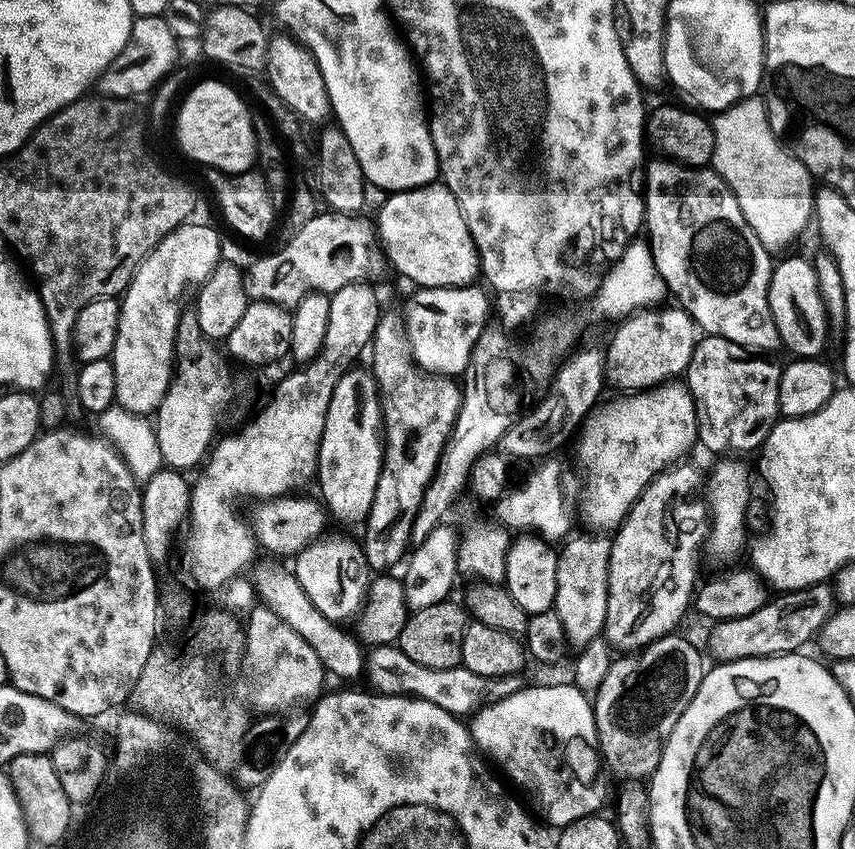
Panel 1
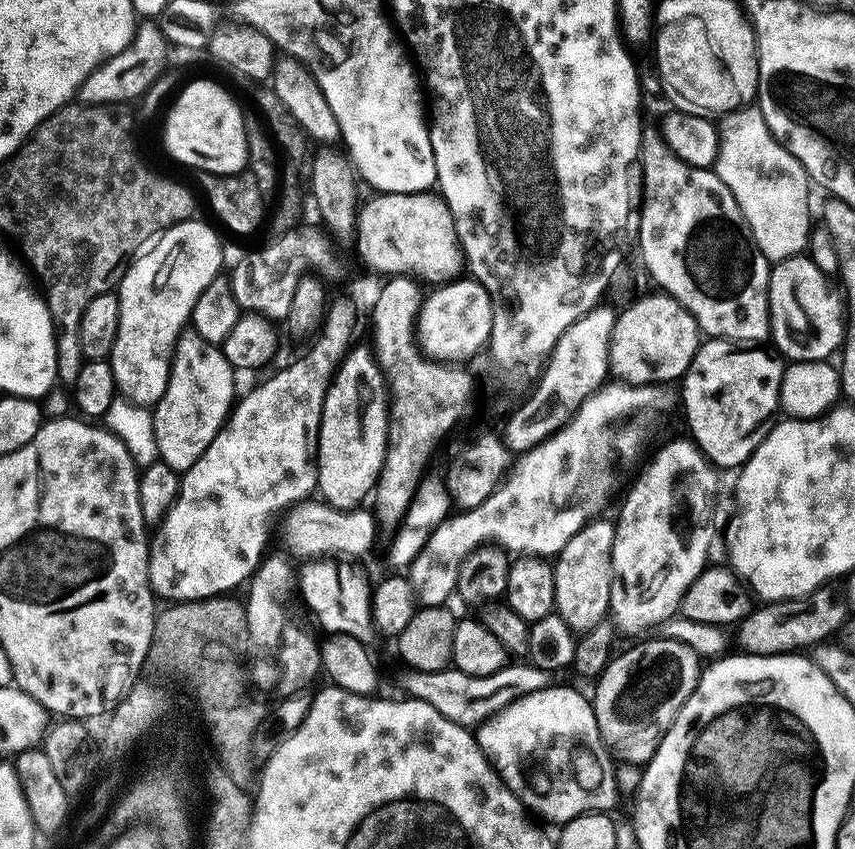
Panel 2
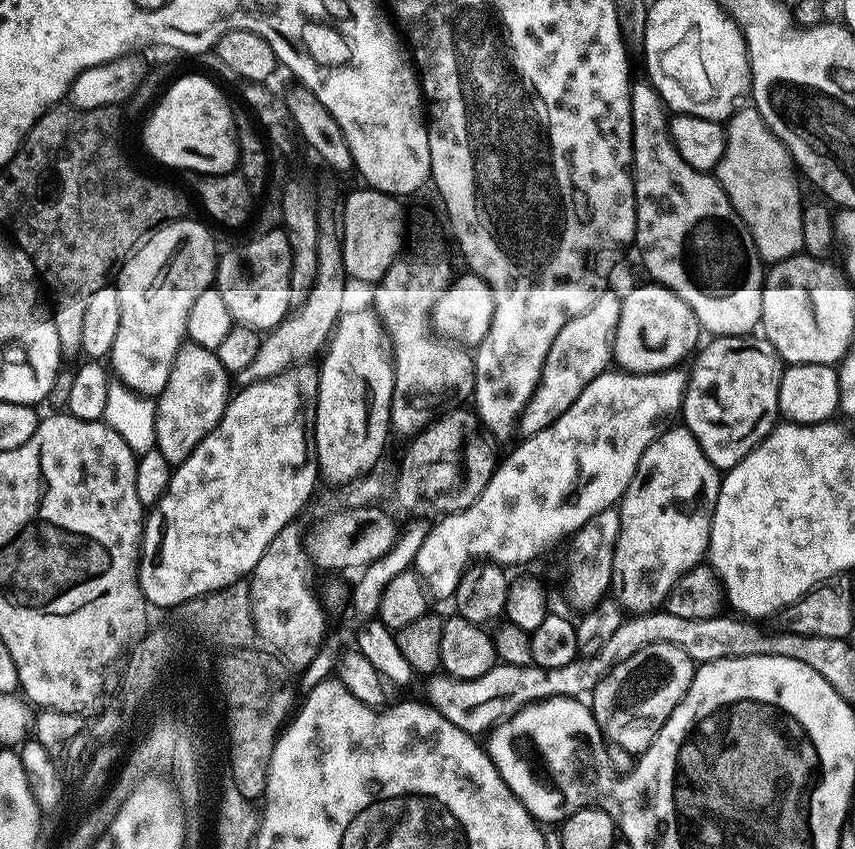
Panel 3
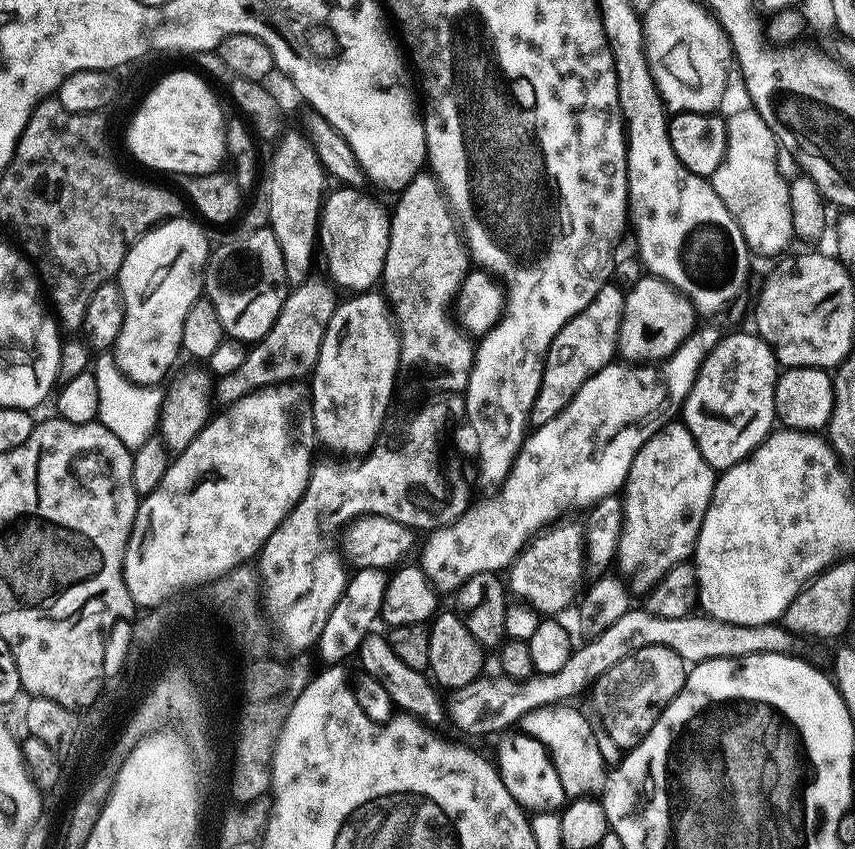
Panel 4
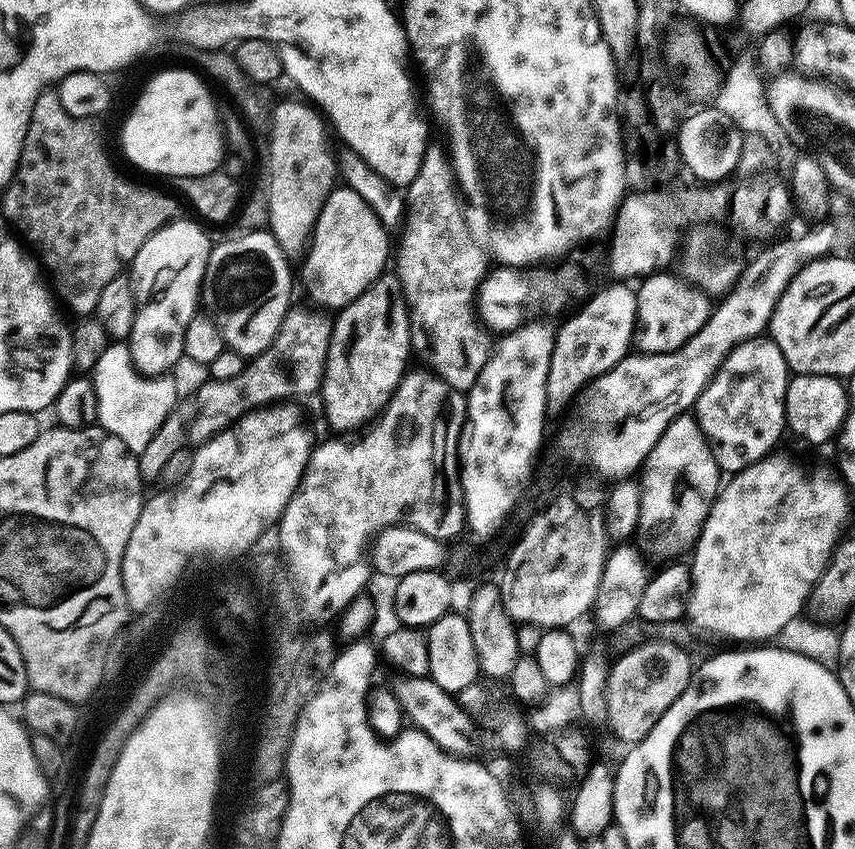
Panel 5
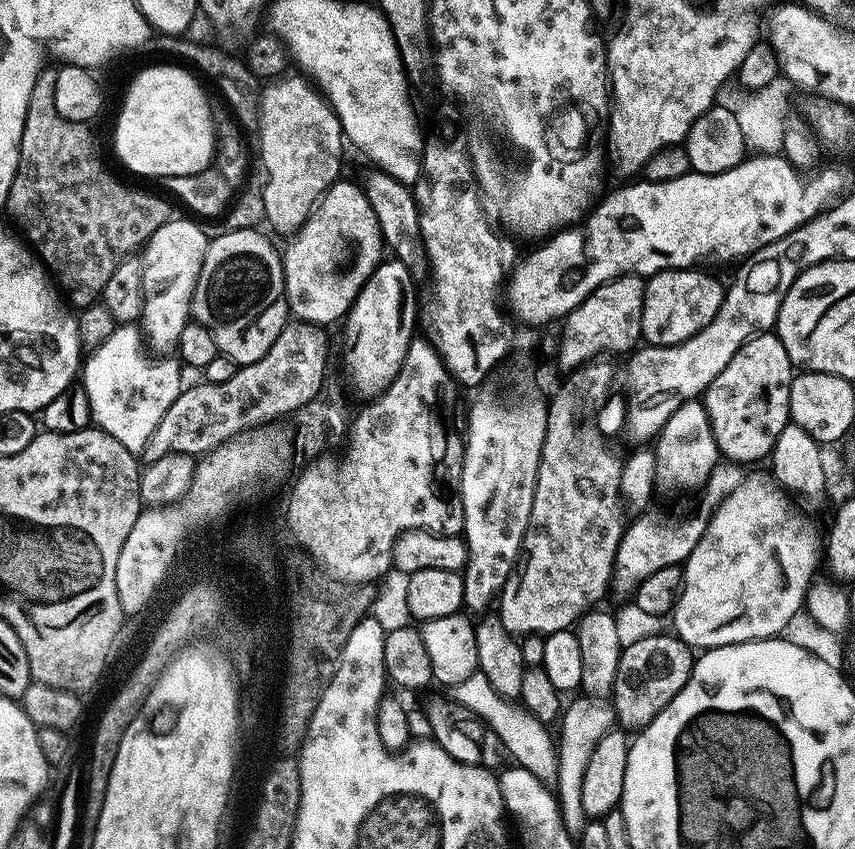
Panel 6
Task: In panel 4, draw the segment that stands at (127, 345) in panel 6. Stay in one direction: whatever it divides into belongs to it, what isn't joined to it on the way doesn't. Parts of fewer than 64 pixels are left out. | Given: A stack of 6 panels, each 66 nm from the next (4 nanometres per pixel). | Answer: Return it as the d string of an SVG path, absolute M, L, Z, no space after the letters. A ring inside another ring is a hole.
M100 354L96 357L98 358L94 375L98 382L100 399L99 423L105 424L127 448L138 449L142 446L142 442L149 440L157 431L160 410L164 406L165 389L160 386L148 387L129 380L111 355Z

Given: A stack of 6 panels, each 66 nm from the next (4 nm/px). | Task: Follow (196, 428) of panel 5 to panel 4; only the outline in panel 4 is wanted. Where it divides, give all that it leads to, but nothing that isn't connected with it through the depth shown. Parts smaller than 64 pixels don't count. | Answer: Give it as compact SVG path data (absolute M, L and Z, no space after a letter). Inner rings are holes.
M309 278L289 291L274 326L255 346L247 349L242 366L238 366L234 374L219 377L220 396L226 405L232 406L244 396L263 389L300 382L303 376L304 379L311 377L320 357L328 323L338 303L332 294L333 287L316 279Z

